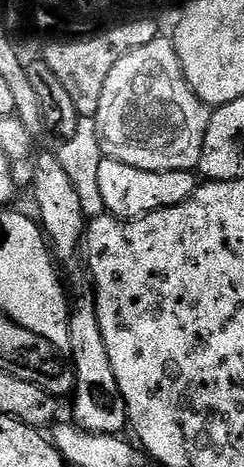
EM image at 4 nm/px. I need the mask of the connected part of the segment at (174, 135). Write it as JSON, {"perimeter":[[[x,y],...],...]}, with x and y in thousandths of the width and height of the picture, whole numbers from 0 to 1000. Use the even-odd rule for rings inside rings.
{"perimeter":[[[656,81],[594,99],[561,99],[561,107],[512,116],[512,124],[447,150],[447,167],[430,167],[430,184],[414,191],[414,227],[398,227],[385,257],[410,321],[434,340],[512,347],[512,355],[561,355],[561,364],[799,368],[824,347],[824,313],[840,313],[840,278],[857,278],[865,242],[869,233],[807,210],[775,184],[713,92]]]}

